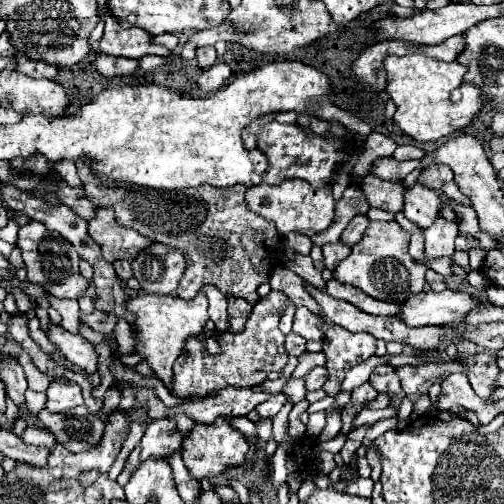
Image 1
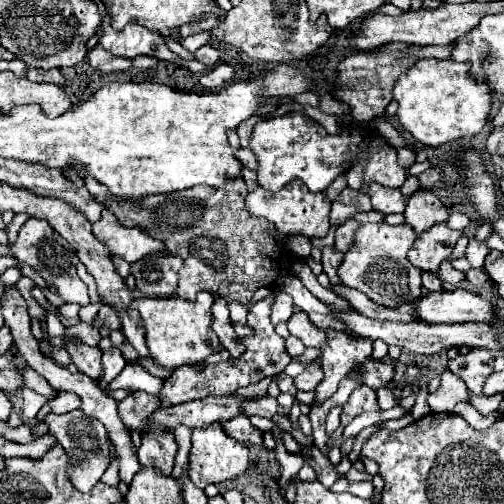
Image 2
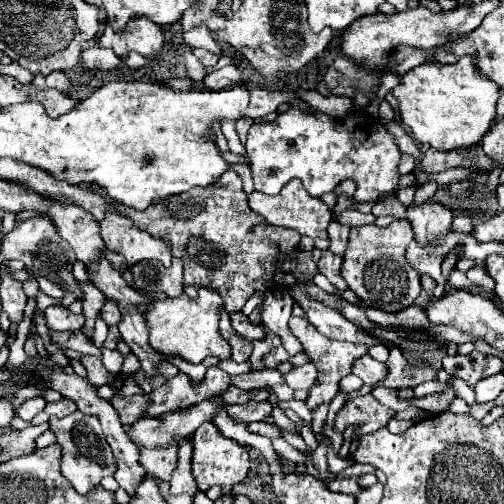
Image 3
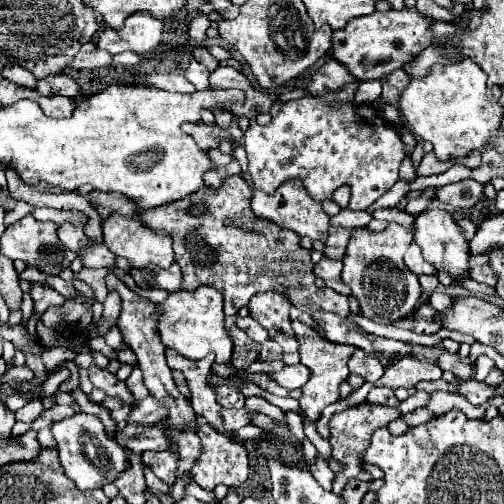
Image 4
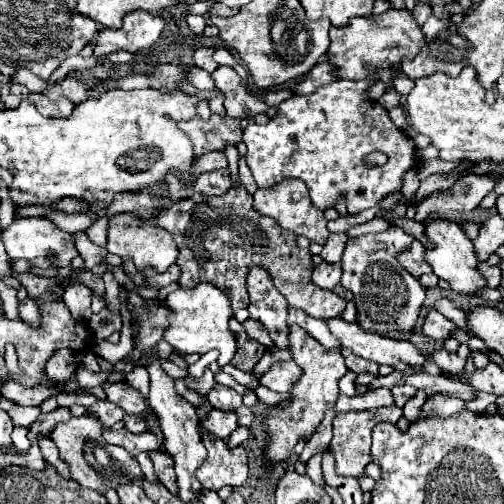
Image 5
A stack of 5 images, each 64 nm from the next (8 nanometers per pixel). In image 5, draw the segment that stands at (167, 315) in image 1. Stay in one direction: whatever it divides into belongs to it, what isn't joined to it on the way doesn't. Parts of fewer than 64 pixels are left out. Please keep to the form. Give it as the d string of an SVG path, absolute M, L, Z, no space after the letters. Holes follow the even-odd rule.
M198 284L196 288L184 290L178 288L166 298L166 306L170 310L168 322L170 326L164 330L164 340L180 354L206 354L208 350L218 350L218 364L224 366L232 360L236 352L236 334L228 328L228 320L232 318L232 310L228 306L228 296L216 288L214 284Z

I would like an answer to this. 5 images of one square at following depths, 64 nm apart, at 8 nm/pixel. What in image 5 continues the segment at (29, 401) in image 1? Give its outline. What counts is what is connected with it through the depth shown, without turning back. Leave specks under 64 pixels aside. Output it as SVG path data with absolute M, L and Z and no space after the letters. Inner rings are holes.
M16 406L8 414L16 426L30 426L40 416L40 406Z

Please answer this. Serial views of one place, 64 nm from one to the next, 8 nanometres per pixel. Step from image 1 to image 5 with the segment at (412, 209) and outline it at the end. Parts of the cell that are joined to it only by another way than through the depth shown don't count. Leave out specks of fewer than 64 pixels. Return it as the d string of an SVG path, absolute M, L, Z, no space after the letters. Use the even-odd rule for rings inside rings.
M430 218L424 222L424 236L428 242L434 244L434 248L426 250L426 260L432 266L434 274L444 278L446 282L450 282L450 288L462 294L476 294L480 288L484 288L484 278L482 274L476 270L476 256L472 250L472 240L466 236L466 232L450 220L442 220L442 218Z

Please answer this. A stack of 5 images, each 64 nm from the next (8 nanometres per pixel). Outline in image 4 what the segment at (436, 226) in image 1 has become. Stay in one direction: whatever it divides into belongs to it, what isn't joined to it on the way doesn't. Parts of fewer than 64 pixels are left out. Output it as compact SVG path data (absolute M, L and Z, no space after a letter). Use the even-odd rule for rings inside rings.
M412 244L404 256L406 266L414 272L414 274L436 274L436 268L432 268L432 264L428 264L426 260L422 260L422 252L416 244ZM435 293L430 297L429 305L433 307L436 311L444 312L452 304L452 298L443 293Z

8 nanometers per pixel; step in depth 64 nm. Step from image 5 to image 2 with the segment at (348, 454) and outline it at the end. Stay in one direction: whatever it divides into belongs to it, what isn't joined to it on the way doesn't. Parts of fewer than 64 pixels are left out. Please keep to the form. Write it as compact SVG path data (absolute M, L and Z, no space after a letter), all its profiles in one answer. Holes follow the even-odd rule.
M362 384L360 388L356 388L352 392L348 402L344 404L344 410L342 410L342 416L340 416L342 426L348 426L354 416L358 416L362 412L368 412L368 410L378 410L376 392L372 388L368 388L366 384Z

